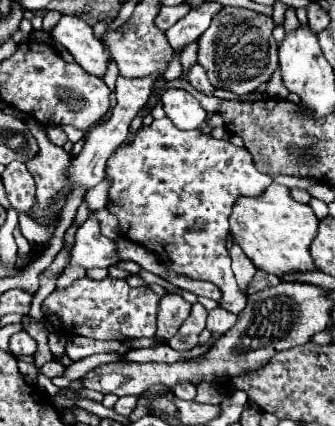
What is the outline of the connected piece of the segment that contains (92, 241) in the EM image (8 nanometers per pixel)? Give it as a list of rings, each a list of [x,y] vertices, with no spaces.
[[[93,215],[77,229],[75,245],[71,249],[71,255],[67,259],[65,267],[111,267],[119,261],[119,255],[115,255],[115,243],[101,235],[99,223]]]

